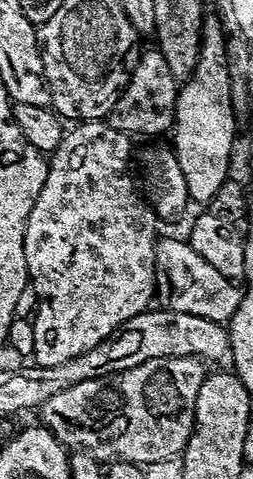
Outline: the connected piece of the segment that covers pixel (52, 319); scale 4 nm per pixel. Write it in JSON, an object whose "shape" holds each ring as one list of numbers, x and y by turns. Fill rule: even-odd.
{"shape":[[109,121,83,122,75,125,73,129,67,133,66,137,62,140,61,148,49,159,50,171,48,172,48,180,44,184,44,192,40,192,40,200,36,200,36,208,32,208,32,216,28,220,28,228,26,229,26,243,24,244,24,252,26,253,26,259,28,260,30,281,32,283,32,288,38,297,38,311,32,319,34,331,36,332,36,348,34,349,33,361,37,363,38,366,43,366,44,368,60,368,60,364,68,364,70,360,76,360,80,356,87,354,92,348,104,344,108,339,114,337,124,324,128,324,128,320,132,320,136,316,147,313,147,311,151,309,152,303,150,303,150,301,153,300,154,293,157,292,158,286,160,290,160,275,158,273,158,243,160,241,160,233,158,234,158,229,160,229,160,223,157,216,154,214,154,210,150,207,149,201,144,197,139,183,138,186,134,183,134,174,130,171,130,161,134,158,134,146,130,142,133,142,131,135,121,134,115,126,110,125]]}

